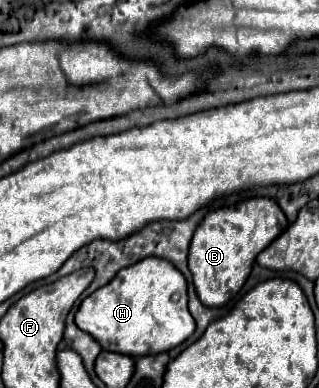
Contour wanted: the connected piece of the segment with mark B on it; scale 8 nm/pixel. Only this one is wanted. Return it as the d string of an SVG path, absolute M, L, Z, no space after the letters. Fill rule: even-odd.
M267 197L247 199L231 207L209 211L201 225L195 229L189 249L189 269L193 273L193 285L197 297L207 307L223 307L233 299L247 281L255 257L285 229L289 221L281 207Z

